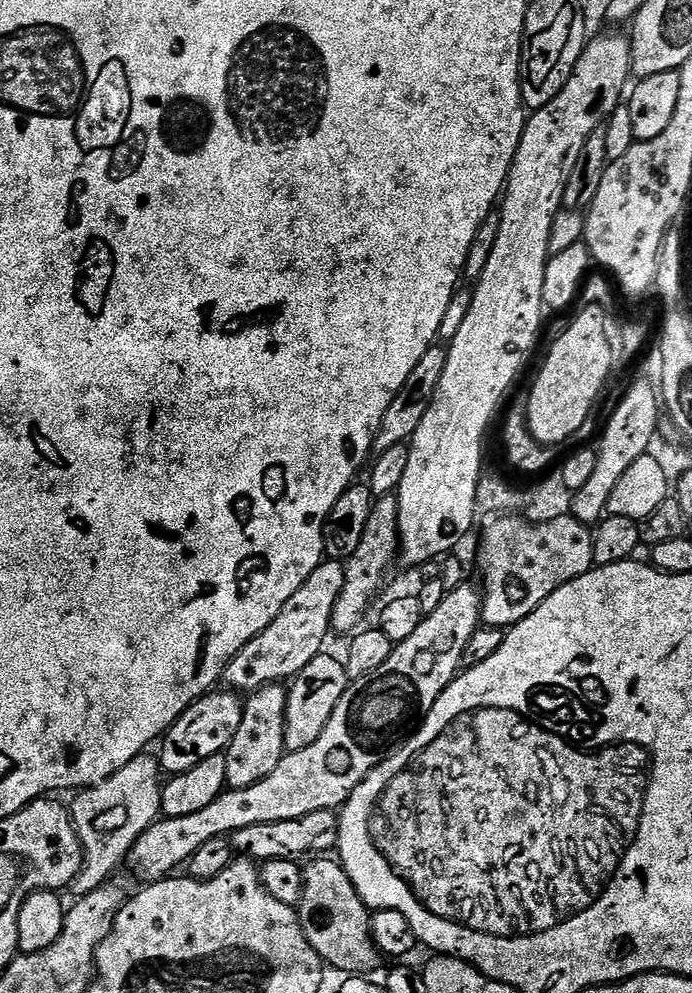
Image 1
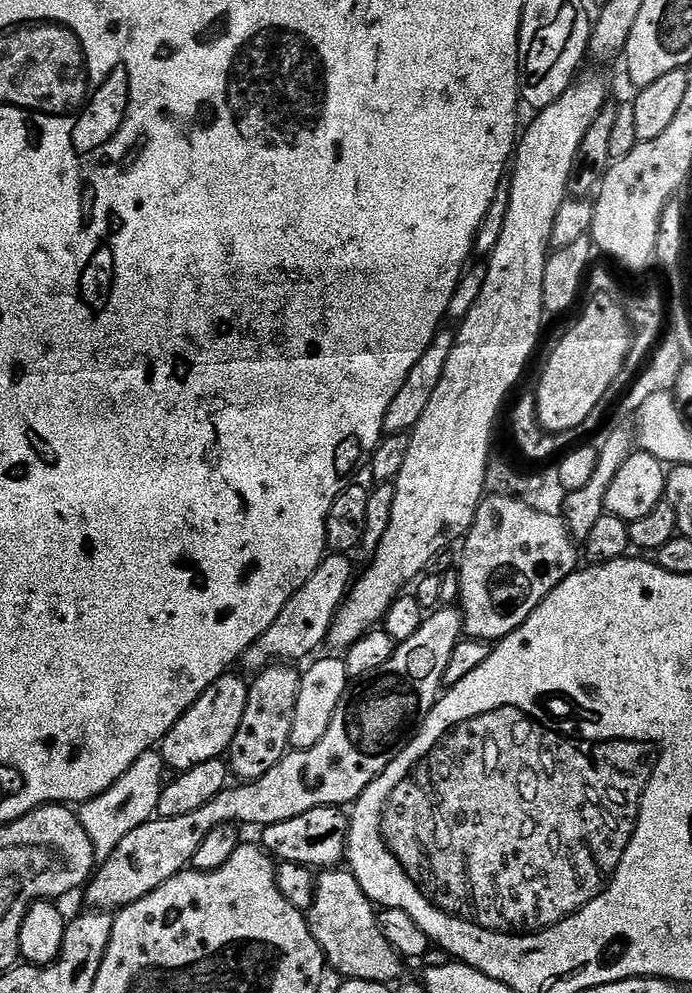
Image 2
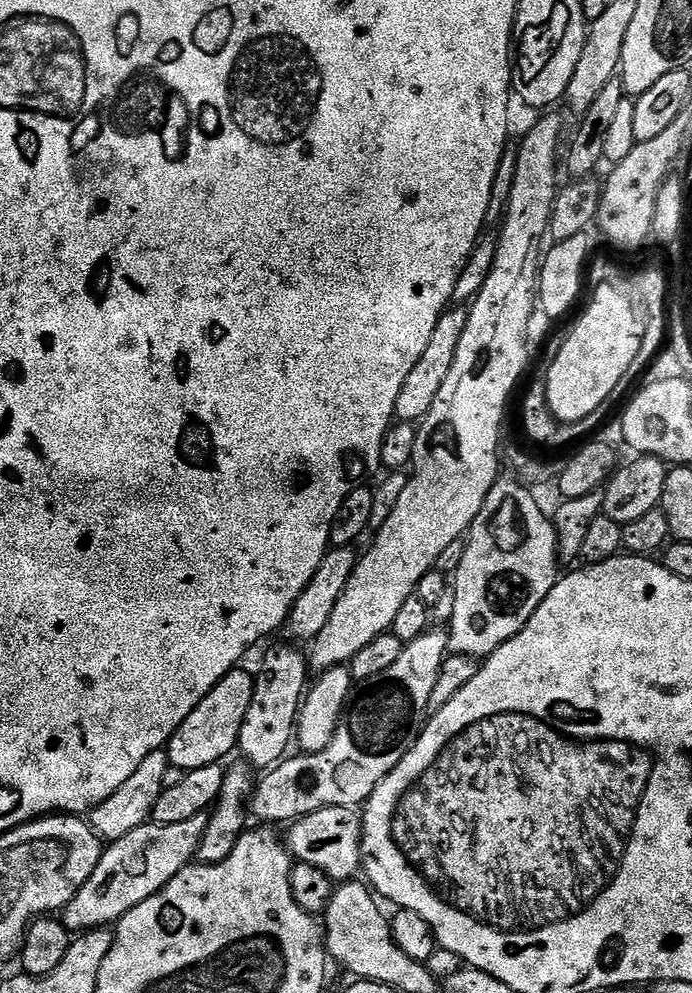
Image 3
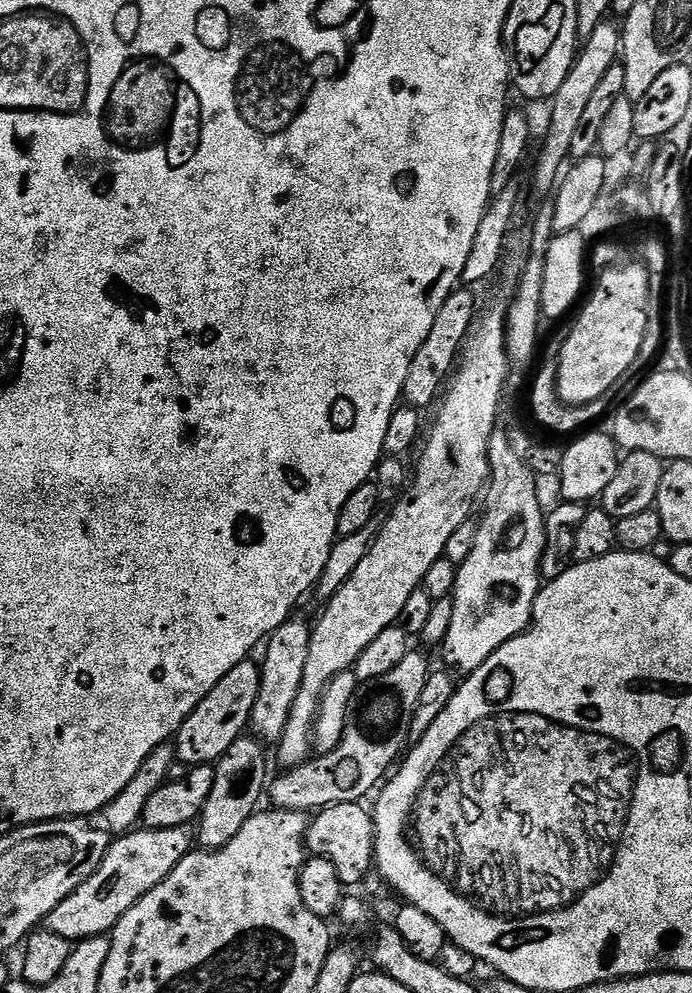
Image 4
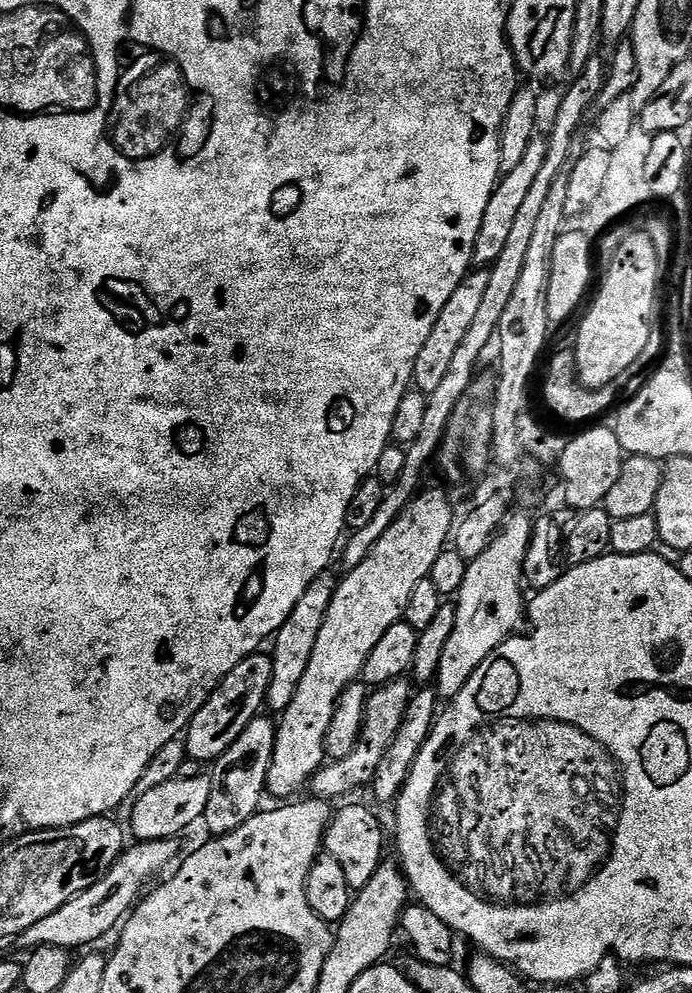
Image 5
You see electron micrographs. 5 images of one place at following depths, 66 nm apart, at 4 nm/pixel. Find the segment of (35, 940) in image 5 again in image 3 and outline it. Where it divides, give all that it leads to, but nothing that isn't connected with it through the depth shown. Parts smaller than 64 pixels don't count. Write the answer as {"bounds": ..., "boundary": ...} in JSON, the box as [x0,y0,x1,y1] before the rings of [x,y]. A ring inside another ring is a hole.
{"bounds":[62,812,208,934],"boundary":[[[208,812],[194,814],[194,818],[186,818],[186,822],[174,822],[173,824],[157,824],[149,822],[130,830],[122,838],[111,841],[101,851],[98,866],[94,866],[94,874],[78,890],[78,894],[62,910],[62,919],[73,934],[91,932],[93,928],[108,928],[115,925],[134,906],[146,902],[158,890],[162,890],[184,868],[196,860],[196,851],[202,842],[202,834],[206,834],[208,825]]]}

